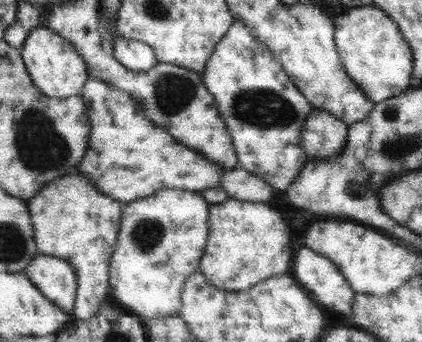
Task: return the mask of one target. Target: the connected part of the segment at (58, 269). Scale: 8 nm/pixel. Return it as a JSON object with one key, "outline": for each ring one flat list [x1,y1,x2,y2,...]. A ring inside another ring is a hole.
{"outline":[[39,254,24,268,24,273,40,294,72,316,77,275,71,264,62,258]]}

